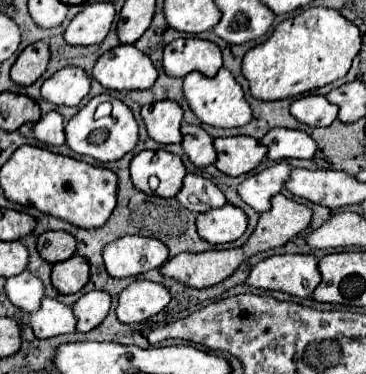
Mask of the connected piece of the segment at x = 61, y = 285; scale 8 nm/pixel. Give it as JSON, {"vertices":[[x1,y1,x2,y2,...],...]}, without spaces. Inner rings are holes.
{"vertices":[[72,256,52,266,52,286,60,294,74,294,88,282,88,274,90,274,90,266,86,258]]}

